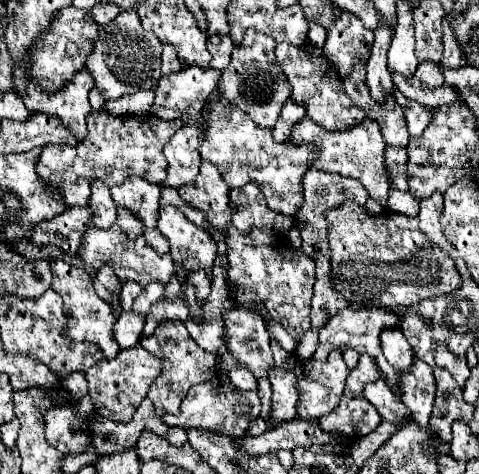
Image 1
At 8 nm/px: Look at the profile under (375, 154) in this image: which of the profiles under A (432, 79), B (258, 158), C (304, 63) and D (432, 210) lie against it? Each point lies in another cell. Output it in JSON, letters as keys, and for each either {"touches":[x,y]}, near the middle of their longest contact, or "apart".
{"A":"apart","B":{"touches":[304,144]},"C":{"touches":[332,130]},"D":"apart"}

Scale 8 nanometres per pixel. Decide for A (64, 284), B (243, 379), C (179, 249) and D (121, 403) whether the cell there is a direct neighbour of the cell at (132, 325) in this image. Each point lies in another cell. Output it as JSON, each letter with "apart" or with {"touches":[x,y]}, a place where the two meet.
{"A":{"touches":[112,334]},"B":"apart","C":"apart","D":{"touches":[129,347]}}

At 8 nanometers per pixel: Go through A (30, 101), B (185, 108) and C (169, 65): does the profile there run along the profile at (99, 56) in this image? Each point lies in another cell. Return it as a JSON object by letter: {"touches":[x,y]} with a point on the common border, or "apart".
{"A":{"touches":[91,75]},"B":{"touches":[157,83]},"C":{"touches":[160,59]}}

